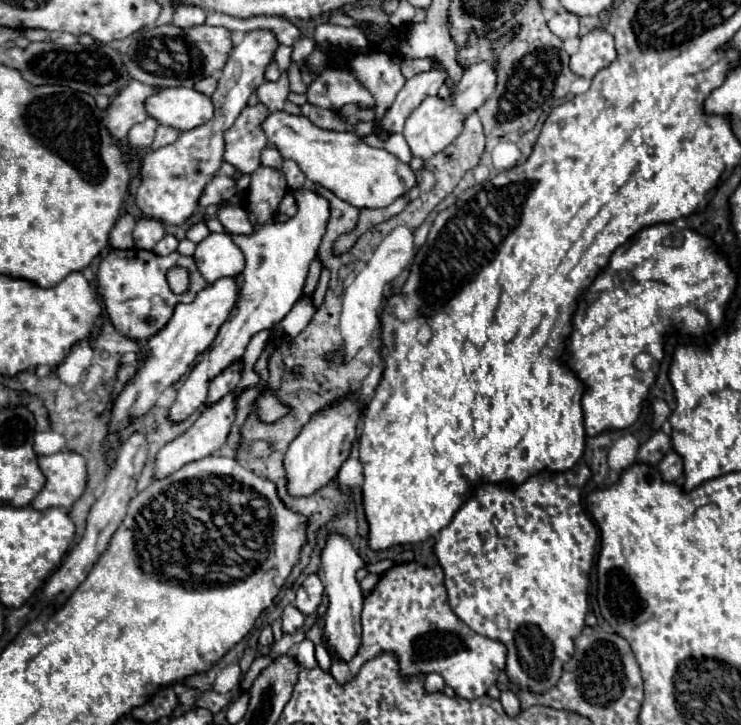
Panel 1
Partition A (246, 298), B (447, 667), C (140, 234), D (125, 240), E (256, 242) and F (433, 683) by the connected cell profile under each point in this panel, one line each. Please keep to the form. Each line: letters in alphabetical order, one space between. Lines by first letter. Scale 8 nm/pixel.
A E
B
C
D
F

